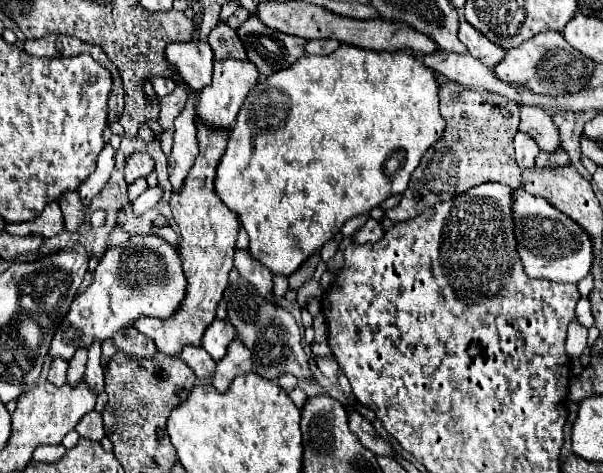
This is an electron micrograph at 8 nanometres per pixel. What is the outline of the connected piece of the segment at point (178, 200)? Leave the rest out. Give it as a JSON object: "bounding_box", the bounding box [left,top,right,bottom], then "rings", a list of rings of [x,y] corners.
{"bounding_box":[133,115,241,355],"rings":[[[195,115],[199,155],[183,183],[181,191],[173,191],[169,207],[173,211],[173,219],[181,231],[181,261],[187,279],[187,295],[183,307],[171,319],[155,319],[155,317],[139,317],[133,327],[151,337],[157,345],[157,351],[167,355],[179,355],[185,345],[199,345],[203,331],[215,319],[215,309],[223,297],[227,287],[229,271],[233,269],[233,253],[235,241],[241,227],[239,215],[235,215],[229,207],[223,205],[215,195],[215,173],[219,159],[223,157],[229,141],[229,129],[209,127],[199,115]]]}

